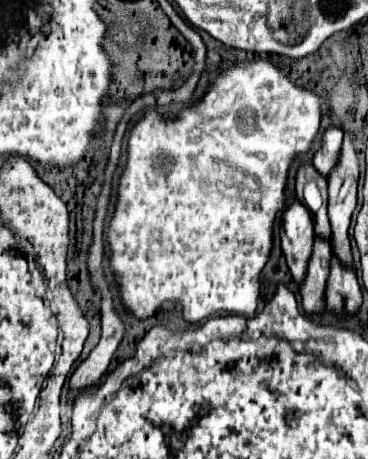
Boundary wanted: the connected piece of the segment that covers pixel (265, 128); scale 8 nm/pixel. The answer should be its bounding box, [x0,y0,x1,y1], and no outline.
[106,60,321,322]

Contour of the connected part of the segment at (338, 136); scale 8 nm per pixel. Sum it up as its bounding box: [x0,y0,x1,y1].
[313,126,343,176]

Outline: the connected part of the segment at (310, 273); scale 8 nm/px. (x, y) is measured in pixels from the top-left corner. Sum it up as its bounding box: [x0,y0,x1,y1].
[301,236,331,312]

